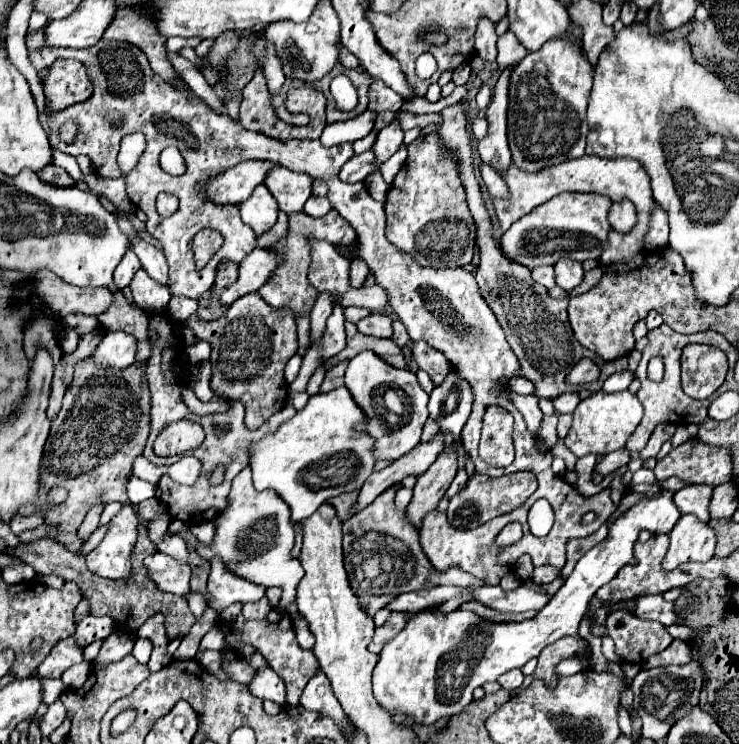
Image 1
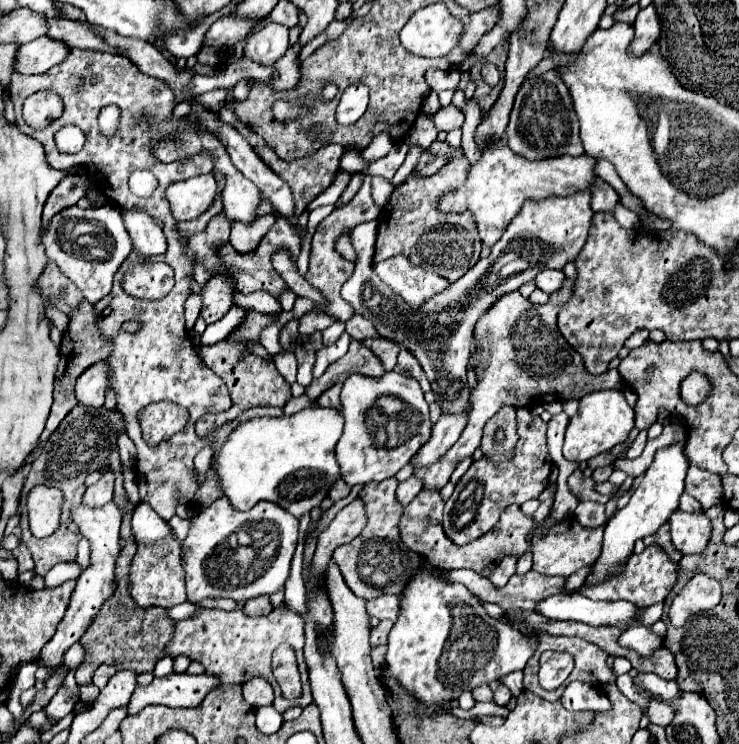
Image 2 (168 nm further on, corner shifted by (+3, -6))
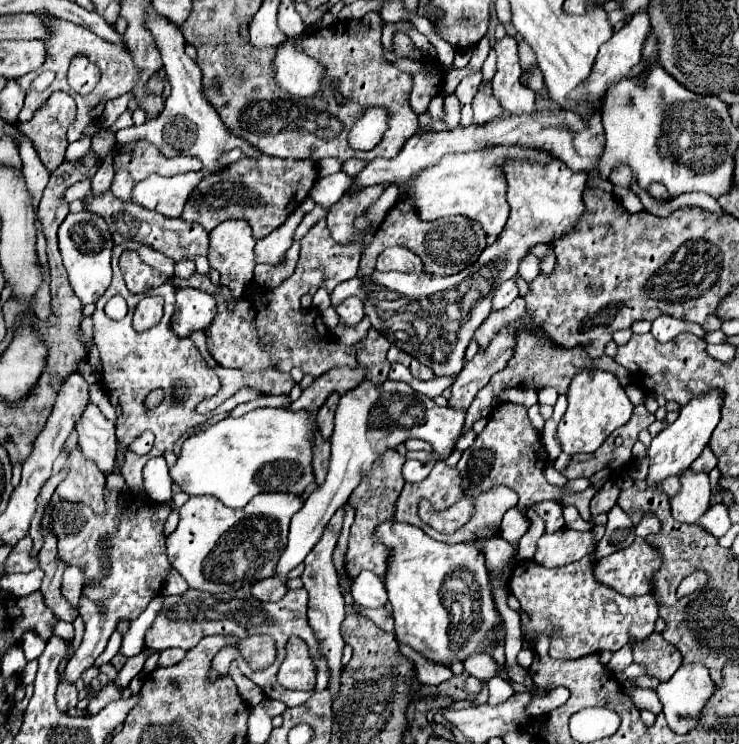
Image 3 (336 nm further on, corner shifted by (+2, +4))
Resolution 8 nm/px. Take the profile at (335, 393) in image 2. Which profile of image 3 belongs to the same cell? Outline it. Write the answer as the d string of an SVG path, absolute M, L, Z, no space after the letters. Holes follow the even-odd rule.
M331 394L329 400L325 402L325 406L317 412L315 420L317 420L317 428L321 432L321 436L325 440L331 438L333 434L333 420L335 420L335 410L337 410L337 404L339 404L339 396L337 394Z

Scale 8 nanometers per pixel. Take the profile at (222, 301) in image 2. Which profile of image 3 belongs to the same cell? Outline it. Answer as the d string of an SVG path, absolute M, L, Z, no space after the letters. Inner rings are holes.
M193 288L177 290L171 330L179 338L191 336L197 330L205 330L205 326L209 326L209 322L213 320L215 312L217 312L217 302L213 296L207 296L205 292Z

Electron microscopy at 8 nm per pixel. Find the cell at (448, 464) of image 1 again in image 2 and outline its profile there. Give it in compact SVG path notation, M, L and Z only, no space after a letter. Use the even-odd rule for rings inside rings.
M568 264L570 268L570 280L564 284L562 292L556 294L554 306L536 306L528 298L524 298L518 290L502 294L476 322L476 344L482 352L484 360L480 360L478 374L478 386L472 390L470 396L470 412L468 412L468 424L462 430L458 442L442 456L436 464L428 468L414 468L414 476L424 482L424 490L440 492L448 480L454 468L468 456L474 454L474 450L480 446L482 428L488 418L492 418L502 406L514 406L514 408L532 408L532 402L566 402L570 398L582 398L584 394L606 390L606 388L618 388L620 384L620 372L616 368L604 372L604 376L594 376L584 368L584 362L580 360L580 354L564 340L564 336L558 330L556 318L560 308L566 304L566 300L574 292L576 284L576 268L574 264Z

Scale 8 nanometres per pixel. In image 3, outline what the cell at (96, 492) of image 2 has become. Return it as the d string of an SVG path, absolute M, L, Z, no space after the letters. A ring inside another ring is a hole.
M89 400L83 416L77 420L75 430L79 434L79 446L83 454L93 460L105 474L115 468L115 424L103 416L103 412Z

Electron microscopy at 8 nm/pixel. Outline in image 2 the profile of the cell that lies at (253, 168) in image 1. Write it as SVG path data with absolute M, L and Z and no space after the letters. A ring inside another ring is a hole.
M202 174L170 184L166 196L176 220L194 220L214 204L218 196L218 182L214 174Z

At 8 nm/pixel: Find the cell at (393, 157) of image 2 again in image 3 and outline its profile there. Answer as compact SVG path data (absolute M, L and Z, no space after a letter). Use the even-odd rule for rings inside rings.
M337 172L337 174L331 174L327 178L321 178L313 192L311 192L311 198L321 206L321 208L329 208L333 206L335 202L339 202L341 194L351 186L353 178L347 176L345 172Z

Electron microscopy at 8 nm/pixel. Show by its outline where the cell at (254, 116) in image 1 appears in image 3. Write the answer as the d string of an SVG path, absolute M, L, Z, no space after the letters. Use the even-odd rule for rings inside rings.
M261 154L259 160L247 158L245 162L229 164L217 174L207 174L185 202L181 218L185 222L201 224L207 232L225 220L247 220L253 238L261 240L279 228L297 206L301 206L315 182L315 162L267 158L267 154Z

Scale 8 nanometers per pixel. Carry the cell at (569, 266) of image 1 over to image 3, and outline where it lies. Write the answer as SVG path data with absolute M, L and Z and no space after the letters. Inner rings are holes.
M527 254L527 256L519 262L519 274L523 276L525 282L531 282L531 280L539 274L539 258L535 258L533 254Z

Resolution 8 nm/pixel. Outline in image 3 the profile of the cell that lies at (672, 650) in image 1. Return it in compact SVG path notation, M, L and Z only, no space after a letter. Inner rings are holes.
M651 634L649 640L639 642L633 648L633 662L641 664L647 670L649 678L667 682L681 666L683 656L673 644L665 642L661 634Z

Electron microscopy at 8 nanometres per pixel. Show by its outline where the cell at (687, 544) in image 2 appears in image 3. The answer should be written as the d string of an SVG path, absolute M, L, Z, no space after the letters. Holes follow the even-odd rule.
M683 470L679 480L681 488L669 502L673 518L683 524L695 524L705 514L705 510L709 510L711 496L709 474Z

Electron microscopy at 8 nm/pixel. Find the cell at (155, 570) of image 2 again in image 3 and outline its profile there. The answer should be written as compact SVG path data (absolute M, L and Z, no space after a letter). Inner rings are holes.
M105 488L105 506L103 514L95 514L87 504L73 504L61 498L55 502L53 498L51 528L57 536L57 556L67 566L79 566L85 576L77 608L85 624L85 634L65 668L63 678L67 682L77 682L93 666L117 622L137 618L149 600L161 592L165 576L171 570L163 536L163 524L171 512L169 504L149 502L135 494L125 504L119 504L119 494Z

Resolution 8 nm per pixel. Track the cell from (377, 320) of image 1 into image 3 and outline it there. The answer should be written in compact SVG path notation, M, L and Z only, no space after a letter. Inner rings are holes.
M359 298L343 300L335 310L337 310L339 318L345 320L347 326L353 326L353 324L357 324L363 318L363 302Z

